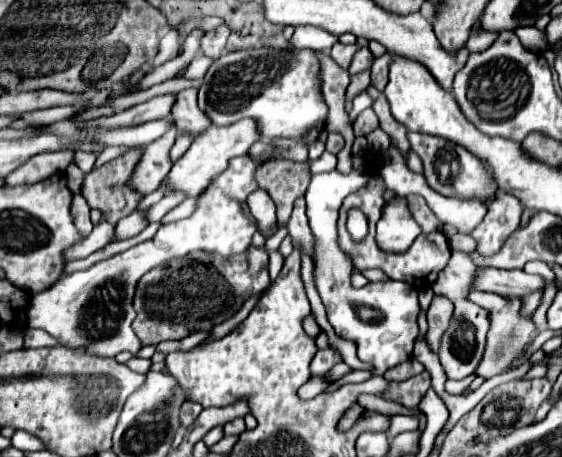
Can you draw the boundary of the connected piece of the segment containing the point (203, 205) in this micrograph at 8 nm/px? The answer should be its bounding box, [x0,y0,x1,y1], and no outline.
[26,157,258,357]

